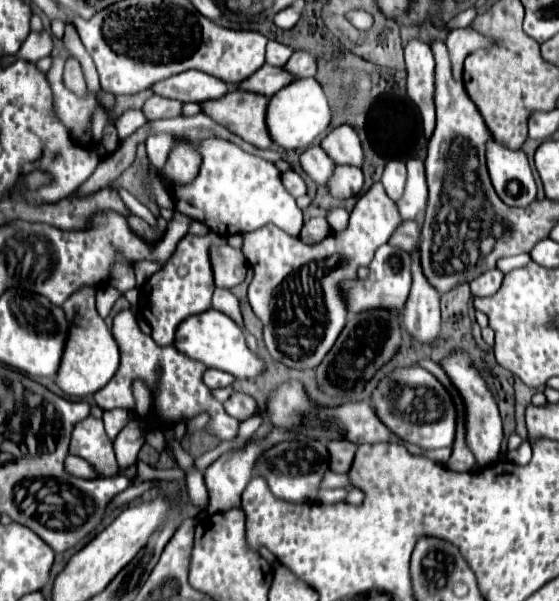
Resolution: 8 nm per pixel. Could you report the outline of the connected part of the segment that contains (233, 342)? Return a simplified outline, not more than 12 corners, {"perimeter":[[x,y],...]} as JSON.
{"perimeter":[[214,308],[178,328],[174,348],[236,378],[264,372],[242,328]]}

